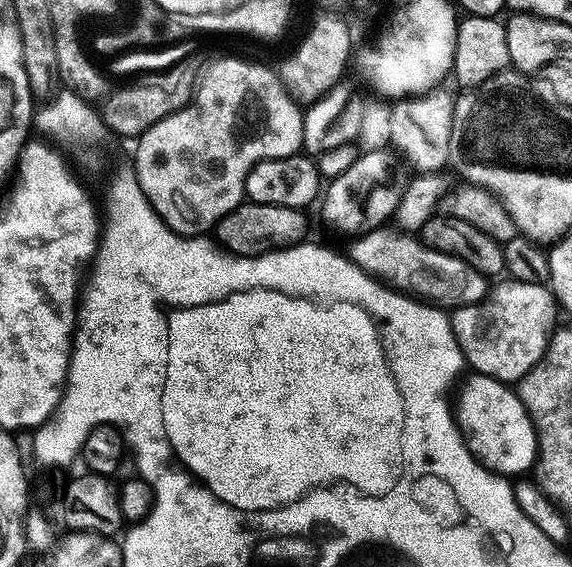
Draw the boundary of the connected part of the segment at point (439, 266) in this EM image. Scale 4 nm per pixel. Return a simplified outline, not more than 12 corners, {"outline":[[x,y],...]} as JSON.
{"outline":[[390,227],[356,236],[348,258],[443,309],[479,303],[488,278]]}

